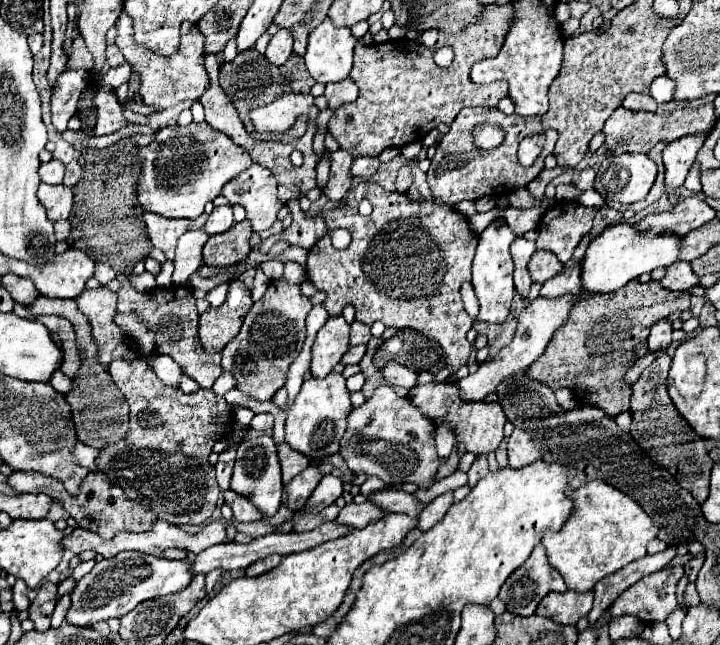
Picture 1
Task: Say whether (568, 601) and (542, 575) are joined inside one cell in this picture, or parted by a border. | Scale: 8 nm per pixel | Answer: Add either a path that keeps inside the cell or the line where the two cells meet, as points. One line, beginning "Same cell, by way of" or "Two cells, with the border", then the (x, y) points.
Two cells, with the border (536, 615), (536, 609), (539, 607), (541, 600), (543, 600), (543, 598), (545, 598), (547, 594), (553, 592), (563, 593), (566, 592), (568, 589)

